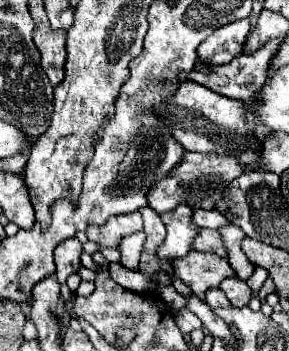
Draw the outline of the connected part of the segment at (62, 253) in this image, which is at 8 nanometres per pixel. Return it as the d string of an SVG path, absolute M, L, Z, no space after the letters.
M71 238L71 240L65 240L57 246L55 250L55 264L57 264L57 278L59 282L65 282L71 274L79 272L81 268L81 252L83 252L83 246L77 238Z

